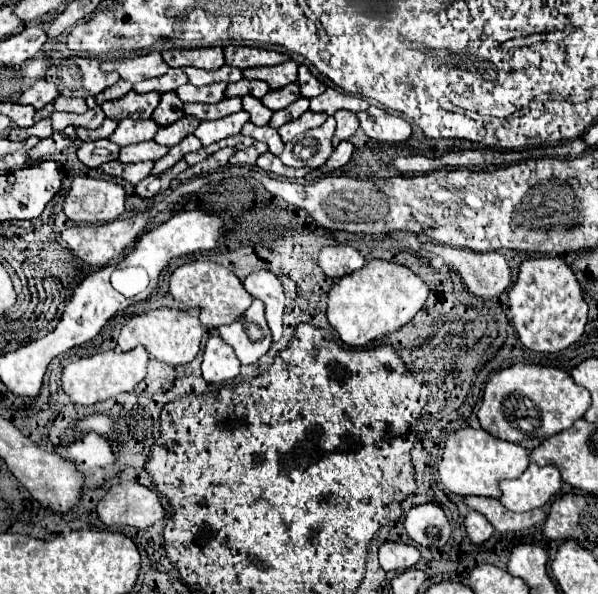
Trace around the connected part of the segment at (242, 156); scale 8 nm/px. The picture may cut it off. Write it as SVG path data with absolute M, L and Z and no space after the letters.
M253 142L247 150L239 150L239 152L235 152L235 154L231 156L231 164L253 166L255 160L257 160L261 154L265 154L265 152L267 152L265 144L261 144L261 142Z

